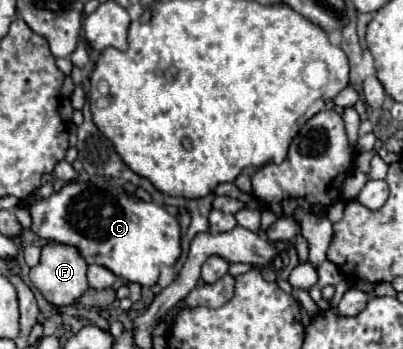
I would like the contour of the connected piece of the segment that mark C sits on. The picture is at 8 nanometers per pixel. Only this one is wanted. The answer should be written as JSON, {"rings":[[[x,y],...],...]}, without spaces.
{"rings":[[[74,181],[58,193],[28,207],[32,231],[40,239],[68,243],[80,249],[88,263],[110,269],[116,277],[152,287],[162,265],[174,265],[182,253],[180,223],[162,205],[128,195],[110,181]]]}

